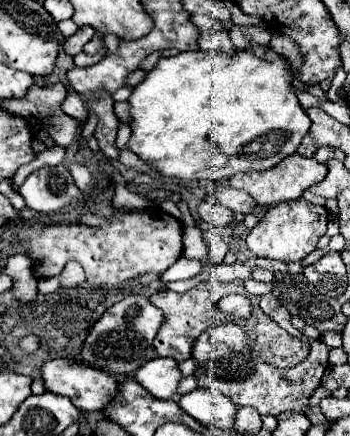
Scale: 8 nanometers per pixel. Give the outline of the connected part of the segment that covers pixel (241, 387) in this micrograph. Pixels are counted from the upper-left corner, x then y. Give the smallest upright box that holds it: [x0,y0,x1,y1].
[193,293,329,415]

